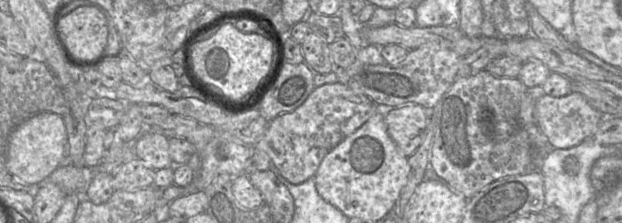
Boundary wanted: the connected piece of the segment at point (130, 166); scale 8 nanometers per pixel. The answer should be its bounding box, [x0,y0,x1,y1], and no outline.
[113,158,155,191]

